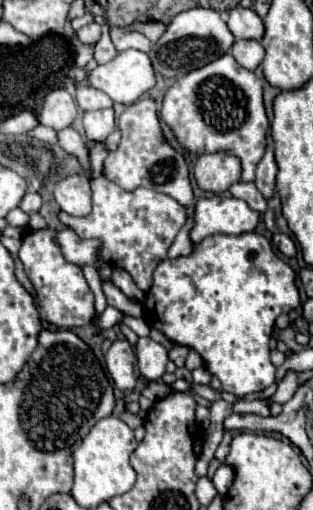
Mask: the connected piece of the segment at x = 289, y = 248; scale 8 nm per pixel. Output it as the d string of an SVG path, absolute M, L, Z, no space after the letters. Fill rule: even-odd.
M273 234L271 236L272 243L276 249L287 258L295 257L297 248L295 242L287 236L287 234Z

